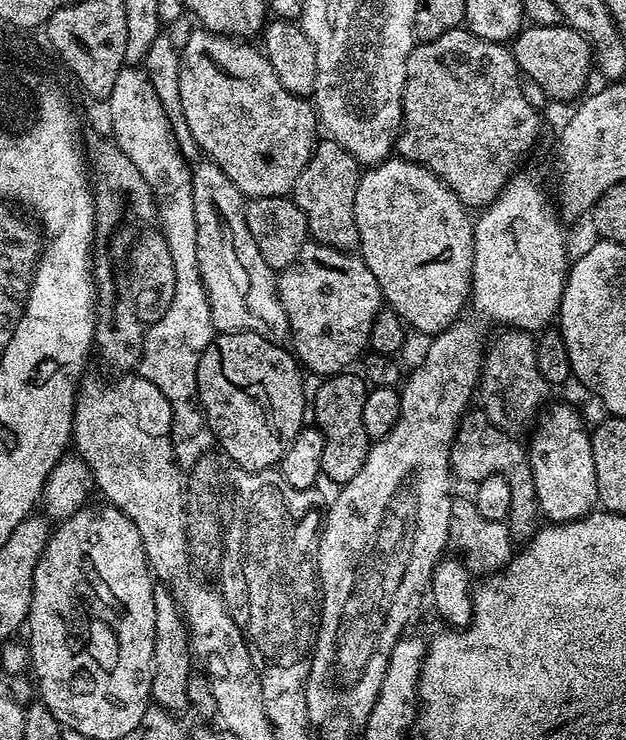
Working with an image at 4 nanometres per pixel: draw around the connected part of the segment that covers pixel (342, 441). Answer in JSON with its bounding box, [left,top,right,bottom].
[310,370,370,486]

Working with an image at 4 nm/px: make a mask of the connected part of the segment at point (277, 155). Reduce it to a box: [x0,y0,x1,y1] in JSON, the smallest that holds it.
[178,31,318,197]

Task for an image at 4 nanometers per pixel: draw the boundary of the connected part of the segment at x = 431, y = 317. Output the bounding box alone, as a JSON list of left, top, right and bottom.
[354,158,474,338]

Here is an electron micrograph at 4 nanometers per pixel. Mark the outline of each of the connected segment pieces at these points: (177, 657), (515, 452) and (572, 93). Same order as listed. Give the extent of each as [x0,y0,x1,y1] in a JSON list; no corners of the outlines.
[[151,587,194,714],[448,410,536,501],[510,22,594,101]]

